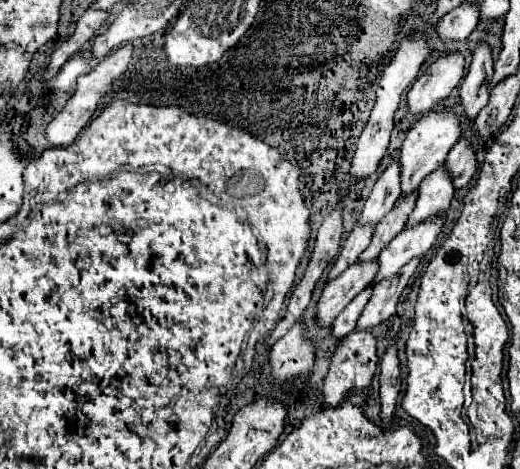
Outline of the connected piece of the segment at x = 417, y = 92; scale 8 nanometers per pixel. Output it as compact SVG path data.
M454 52L438 58L426 74L422 74L410 88L406 98L406 112L414 116L428 114L438 102L446 100L464 76L464 58Z

